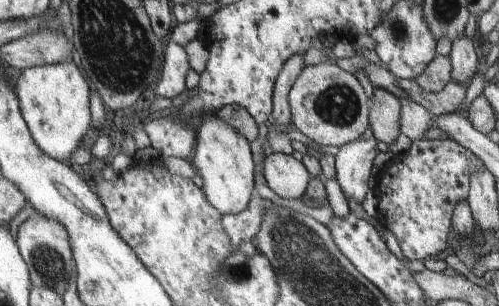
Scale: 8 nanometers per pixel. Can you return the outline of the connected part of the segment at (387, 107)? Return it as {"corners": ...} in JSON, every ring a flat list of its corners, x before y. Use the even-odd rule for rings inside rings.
{"corners":[[374,88,371,102,370,130,378,141,394,143,401,133,401,99,384,88]]}

